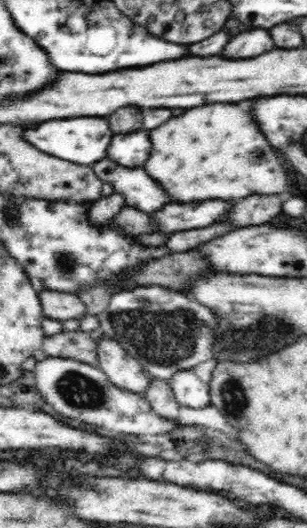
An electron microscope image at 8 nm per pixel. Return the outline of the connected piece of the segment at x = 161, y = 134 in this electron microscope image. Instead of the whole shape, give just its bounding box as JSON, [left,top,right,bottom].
[146,103,291,203]

